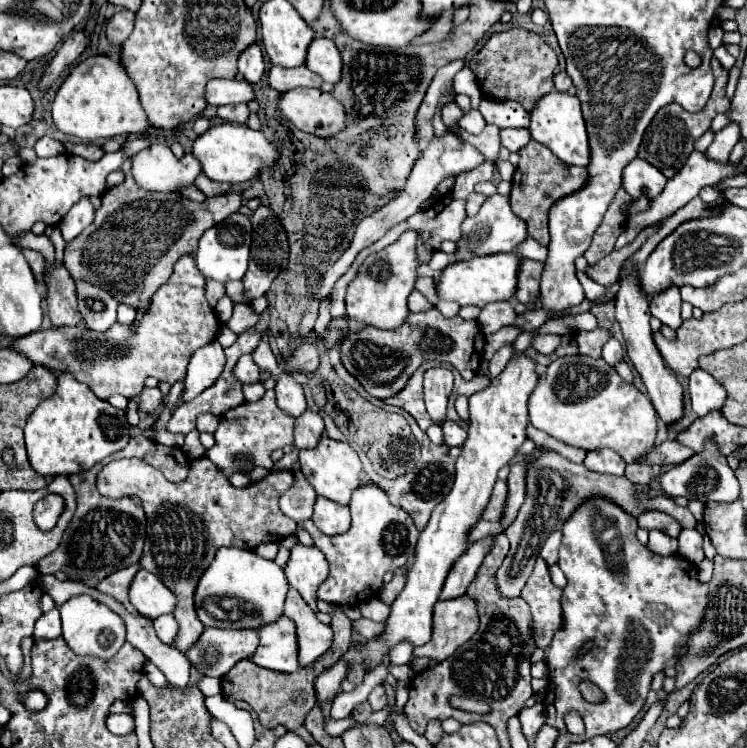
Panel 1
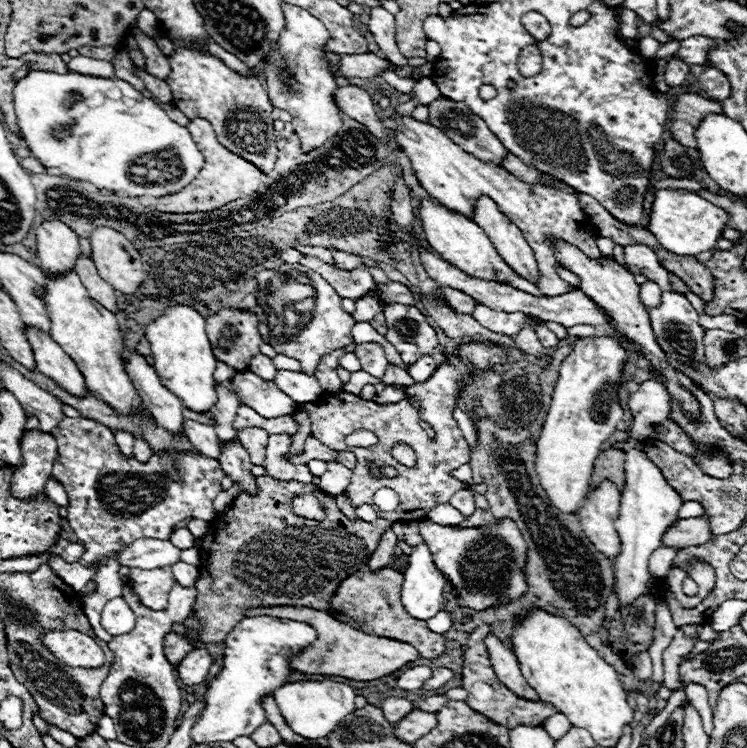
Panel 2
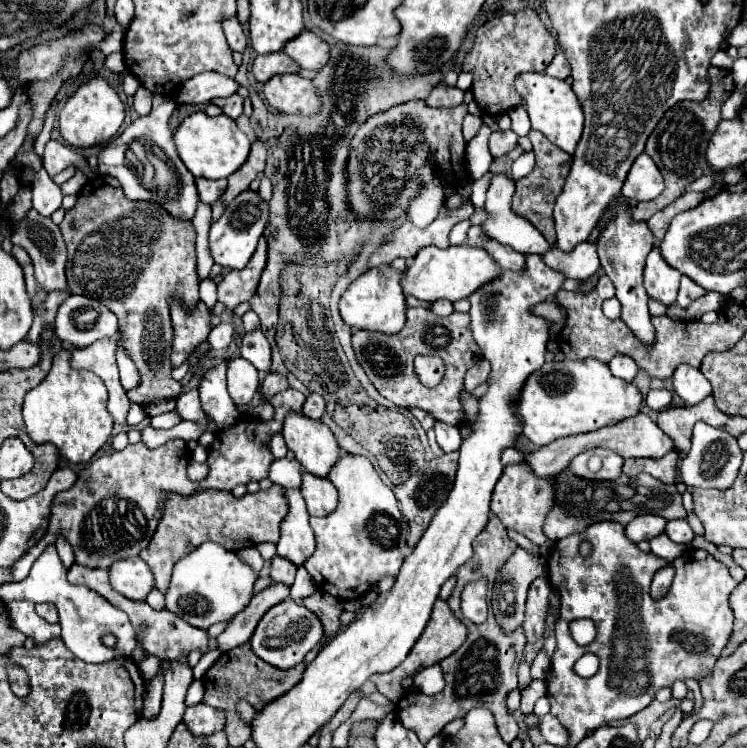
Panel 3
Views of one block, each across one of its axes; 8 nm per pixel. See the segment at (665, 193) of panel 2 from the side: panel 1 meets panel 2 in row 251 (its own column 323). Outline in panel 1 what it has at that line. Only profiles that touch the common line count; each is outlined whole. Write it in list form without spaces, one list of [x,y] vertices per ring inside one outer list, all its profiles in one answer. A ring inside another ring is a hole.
[[[512,352],[510,362],[506,364],[504,372],[496,376],[488,388],[476,392],[470,396],[470,428],[468,428],[468,440],[462,444],[462,452],[456,460],[456,480],[450,490],[450,494],[434,508],[430,522],[420,532],[414,560],[406,566],[406,584],[402,592],[396,596],[396,600],[390,606],[390,614],[384,620],[384,630],[360,644],[352,642],[350,648],[332,664],[326,668],[320,676],[314,680],[316,690],[316,704],[322,708],[326,702],[332,702],[336,694],[342,692],[342,682],[350,674],[350,668],[354,664],[360,664],[366,672],[380,666],[384,656],[390,654],[390,650],[408,640],[414,647],[422,646],[430,640],[432,632],[432,608],[438,602],[440,590],[444,586],[444,580],[454,566],[454,562],[468,550],[468,534],[482,518],[482,512],[490,500],[492,488],[498,480],[498,470],[512,462],[512,458],[518,454],[520,446],[526,440],[526,426],[528,426],[528,398],[532,396],[532,390],[538,384],[538,372],[536,362],[526,356],[524,352]]]

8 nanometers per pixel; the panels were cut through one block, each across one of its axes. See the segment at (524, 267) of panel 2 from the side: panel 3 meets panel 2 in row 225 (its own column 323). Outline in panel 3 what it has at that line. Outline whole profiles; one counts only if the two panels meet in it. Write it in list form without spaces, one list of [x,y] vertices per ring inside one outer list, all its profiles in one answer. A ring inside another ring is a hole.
[[[302,472],[300,492],[306,500],[306,508],[310,516],[326,516],[328,512],[332,512],[332,508],[336,508],[338,492],[328,478]]]

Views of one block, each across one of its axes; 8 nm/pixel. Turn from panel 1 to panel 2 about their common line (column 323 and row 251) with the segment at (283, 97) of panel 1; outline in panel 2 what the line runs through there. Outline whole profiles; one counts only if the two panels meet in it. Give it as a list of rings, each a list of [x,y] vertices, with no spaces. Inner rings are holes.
[[[100,226],[90,232],[92,260],[100,276],[114,286],[114,290],[132,294],[144,280],[140,252],[114,228]]]

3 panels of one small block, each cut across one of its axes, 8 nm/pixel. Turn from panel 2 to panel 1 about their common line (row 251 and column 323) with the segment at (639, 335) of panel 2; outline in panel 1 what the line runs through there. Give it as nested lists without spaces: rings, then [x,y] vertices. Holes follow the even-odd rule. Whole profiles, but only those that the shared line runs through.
[[[296,540],[296,544],[290,550],[290,558],[284,566],[284,572],[290,586],[294,586],[310,604],[310,608],[318,612],[316,588],[328,576],[328,562],[320,548],[304,546],[300,540]]]

